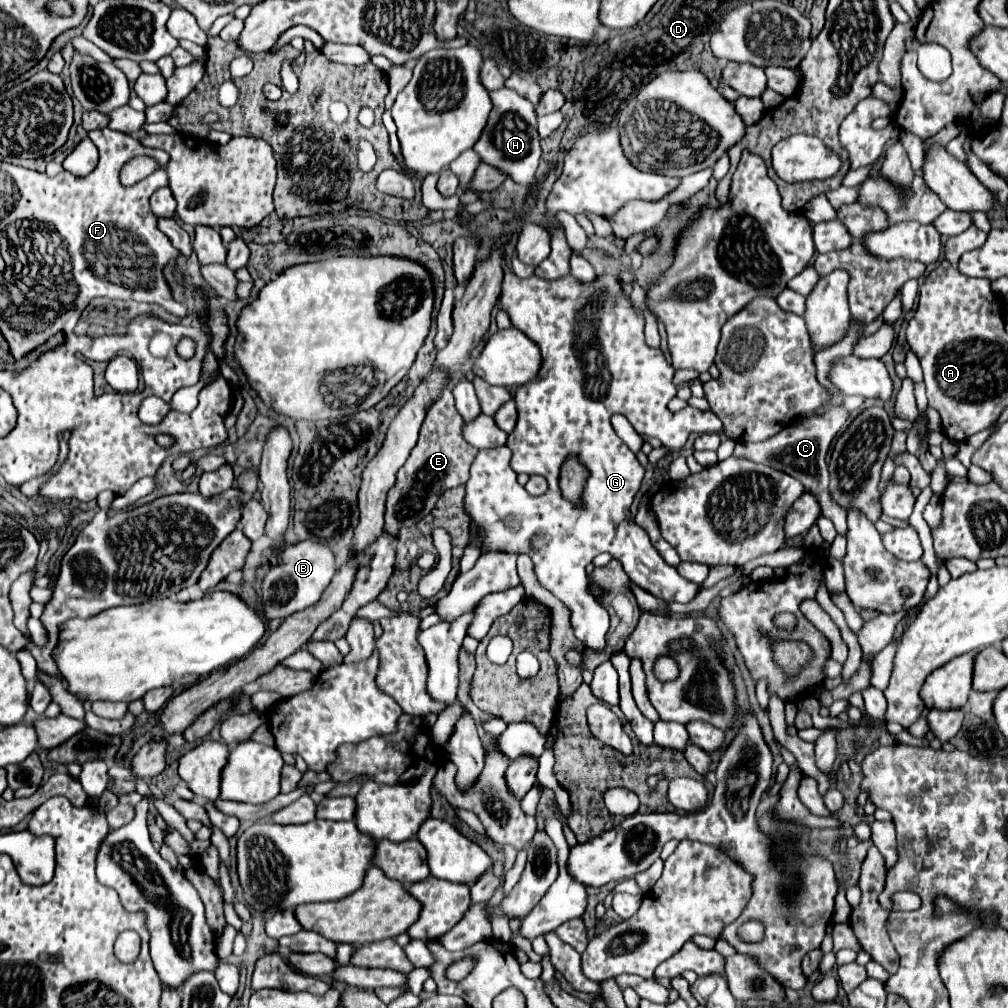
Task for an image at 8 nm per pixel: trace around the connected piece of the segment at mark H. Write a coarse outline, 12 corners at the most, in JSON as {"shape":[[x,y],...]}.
{"shape":[[508,88],[474,150],[532,186],[540,158],[534,104]]}

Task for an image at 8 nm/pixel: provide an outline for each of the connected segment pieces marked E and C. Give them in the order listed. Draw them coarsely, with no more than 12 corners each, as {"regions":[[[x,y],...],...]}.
{"regions":[[[446,388],[388,492],[384,532],[430,514],[478,454]],[[844,404],[808,416],[736,456],[774,466],[820,500],[846,536],[830,500],[826,450],[848,424]]]}

